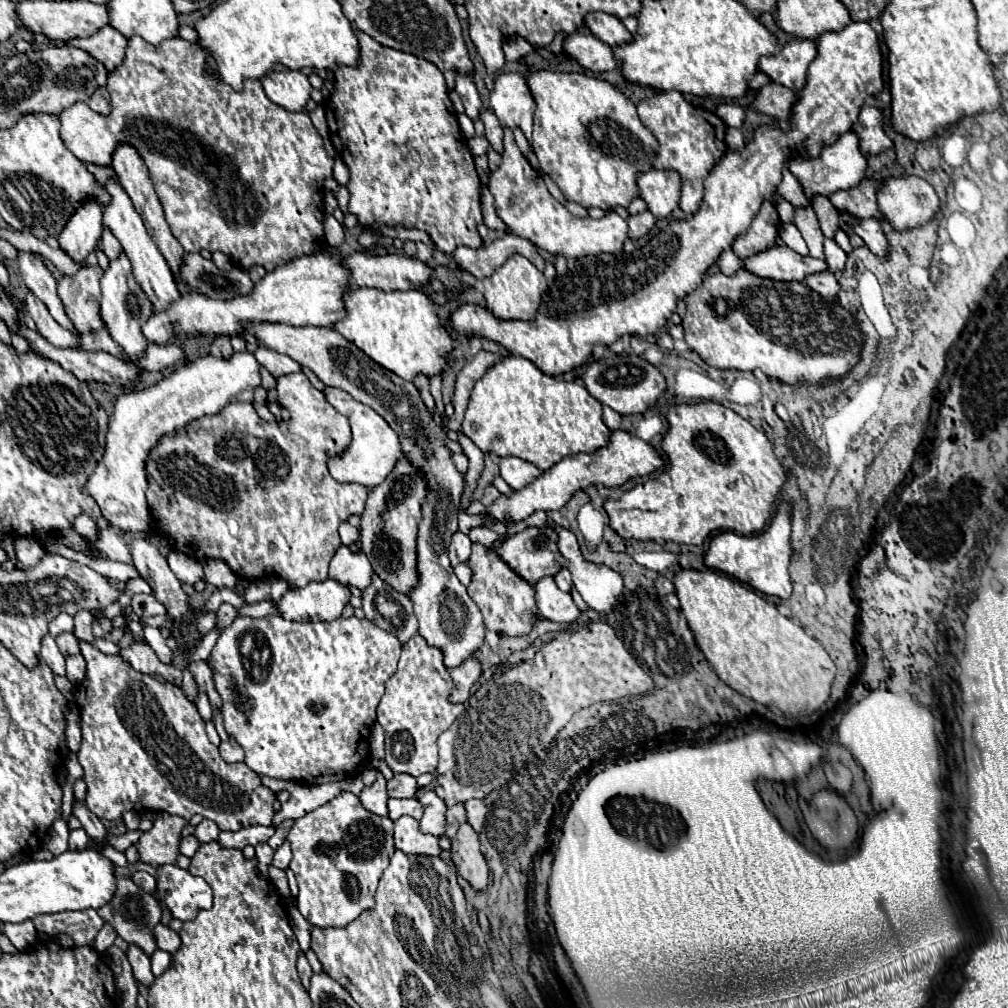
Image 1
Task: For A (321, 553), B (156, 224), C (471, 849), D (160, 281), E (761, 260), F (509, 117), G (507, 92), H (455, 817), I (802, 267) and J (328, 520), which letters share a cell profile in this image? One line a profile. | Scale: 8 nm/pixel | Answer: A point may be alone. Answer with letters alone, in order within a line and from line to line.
A J
B
C
D
E I
F G
H

